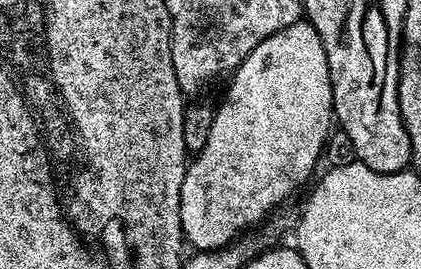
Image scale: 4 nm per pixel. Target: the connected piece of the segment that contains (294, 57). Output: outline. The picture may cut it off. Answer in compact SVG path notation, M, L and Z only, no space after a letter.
M300 19L293 22L289 27L277 31L273 35L265 38L249 56L242 61L233 71L230 78L231 86L227 89L227 94L223 97L219 109L214 110L209 127L209 139L205 143L202 151L194 154L190 158L185 179L181 183L181 227L183 235L188 246L194 247L199 251L214 251L222 249L224 245L230 245L232 241L242 238L243 233L250 225L258 226L267 220L272 213L276 212L307 180L312 180L311 172L315 169L315 164L320 163L324 156L324 146L328 140L328 134L333 129L333 110L331 108L331 80L329 79L329 63L325 55L325 47L321 43L321 35L317 35L311 22L306 19Z

